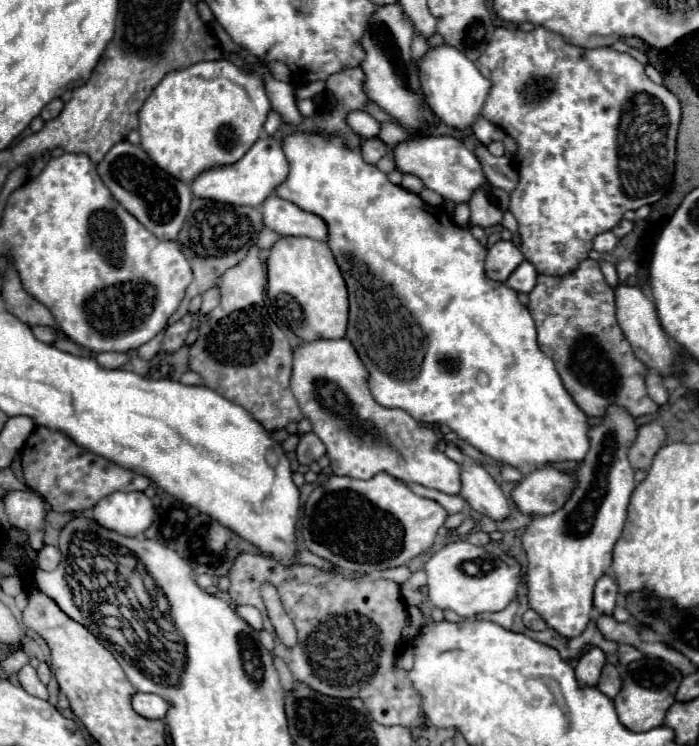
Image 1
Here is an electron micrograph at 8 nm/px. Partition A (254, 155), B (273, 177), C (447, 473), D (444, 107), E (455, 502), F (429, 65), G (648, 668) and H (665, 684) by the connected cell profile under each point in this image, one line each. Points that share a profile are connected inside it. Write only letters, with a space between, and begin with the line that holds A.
A B
C
D F
E
G H

